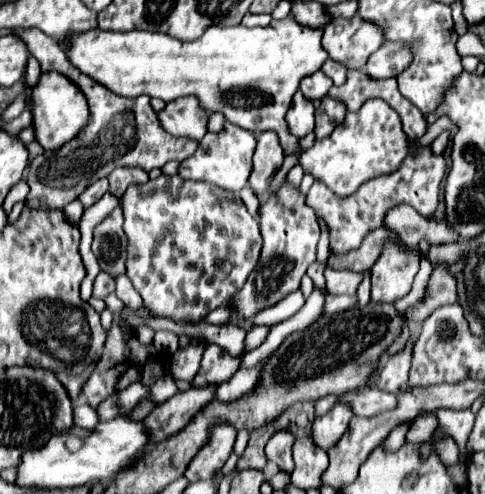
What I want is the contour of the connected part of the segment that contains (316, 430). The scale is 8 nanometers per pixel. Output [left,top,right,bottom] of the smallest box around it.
[310,404,352,452]

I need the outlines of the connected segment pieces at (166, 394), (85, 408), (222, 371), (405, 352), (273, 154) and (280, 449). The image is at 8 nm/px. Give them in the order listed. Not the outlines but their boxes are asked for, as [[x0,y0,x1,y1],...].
[[150,375,178,405],[74,400,98,428],[194,344,242,386],[378,328,418,392],[248,132,284,194],[266,428,296,472]]

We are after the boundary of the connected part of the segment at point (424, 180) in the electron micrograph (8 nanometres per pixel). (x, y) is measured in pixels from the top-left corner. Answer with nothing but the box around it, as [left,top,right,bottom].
[306,148,448,254]

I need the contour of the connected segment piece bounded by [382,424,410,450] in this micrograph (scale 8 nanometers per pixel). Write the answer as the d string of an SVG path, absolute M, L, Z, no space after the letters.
M400 424L398 428L394 428L382 446L388 448L388 450L396 450L396 448L400 448L400 446L404 444L404 440L406 440L406 432L408 432L408 428L410 428L408 424Z

